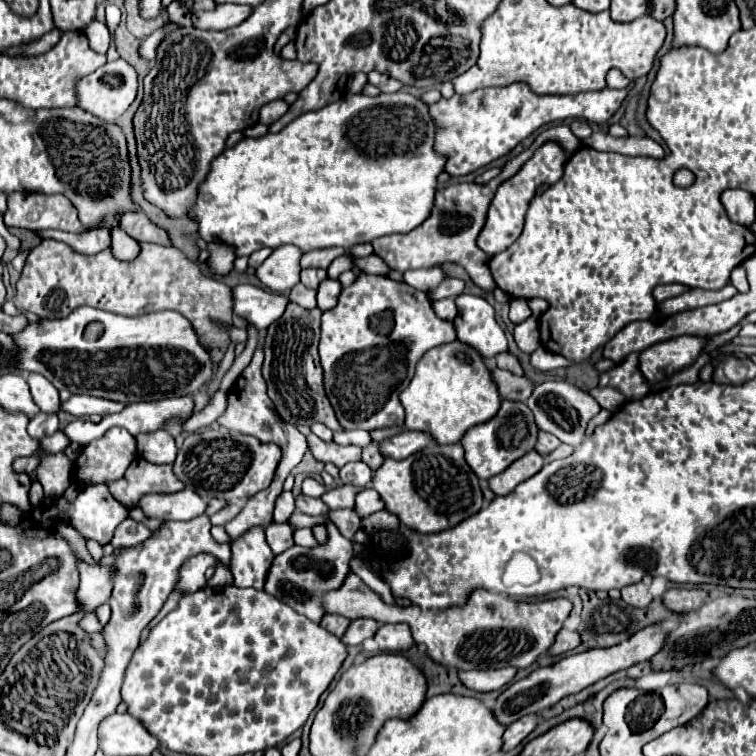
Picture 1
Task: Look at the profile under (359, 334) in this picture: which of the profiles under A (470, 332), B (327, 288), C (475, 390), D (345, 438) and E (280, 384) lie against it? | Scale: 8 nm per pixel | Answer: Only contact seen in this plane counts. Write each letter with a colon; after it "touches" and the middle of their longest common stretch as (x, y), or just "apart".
A: touches (454, 330)
B: touches (336, 303)
C: touches (412, 377)
D: touches (358, 429)
E: touches (323, 375)

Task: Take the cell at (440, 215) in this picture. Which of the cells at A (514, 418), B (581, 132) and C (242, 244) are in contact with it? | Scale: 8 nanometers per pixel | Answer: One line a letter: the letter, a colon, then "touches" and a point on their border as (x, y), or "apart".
A: apart
B: touches (572, 134)
C: touches (413, 228)

